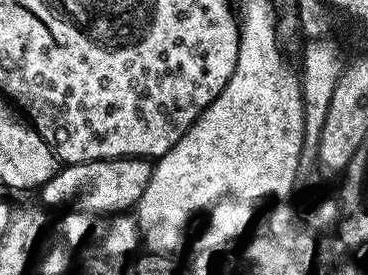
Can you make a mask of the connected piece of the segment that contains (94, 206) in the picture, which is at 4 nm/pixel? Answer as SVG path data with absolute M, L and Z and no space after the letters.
M117 157L107 161L89 161L79 165L66 165L59 168L52 179L43 185L40 190L42 201L46 205L66 205L62 207L73 207L83 213L95 215L122 215L133 210L138 200L144 195L144 187L148 187L150 178L151 162L144 157Z

